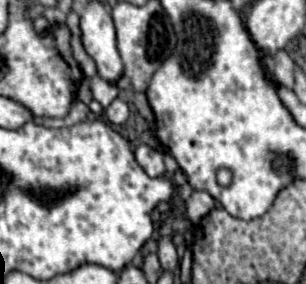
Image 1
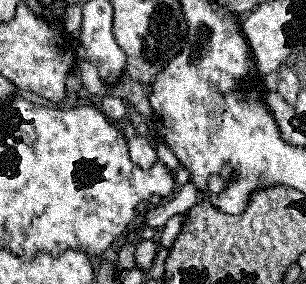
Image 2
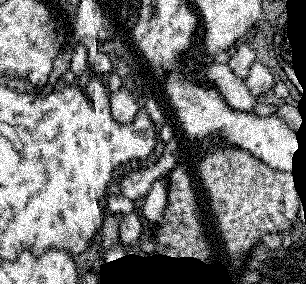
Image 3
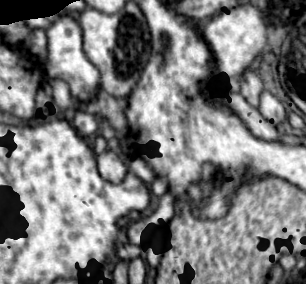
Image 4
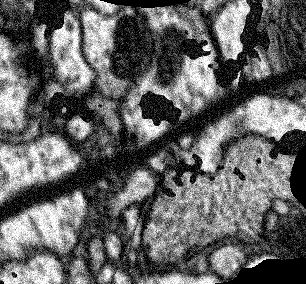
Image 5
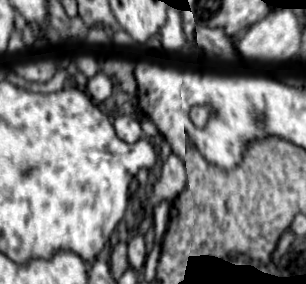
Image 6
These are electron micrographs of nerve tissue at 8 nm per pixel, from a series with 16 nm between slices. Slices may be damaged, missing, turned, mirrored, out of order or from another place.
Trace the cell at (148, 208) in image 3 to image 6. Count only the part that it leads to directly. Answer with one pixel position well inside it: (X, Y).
(162, 213)

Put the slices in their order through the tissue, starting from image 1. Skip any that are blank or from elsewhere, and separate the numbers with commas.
1, 6, 5, 2, 4, 3

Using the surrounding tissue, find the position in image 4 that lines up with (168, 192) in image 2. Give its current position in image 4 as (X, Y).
(144, 206)

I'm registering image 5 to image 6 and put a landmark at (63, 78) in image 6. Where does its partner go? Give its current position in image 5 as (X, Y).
(39, 124)

